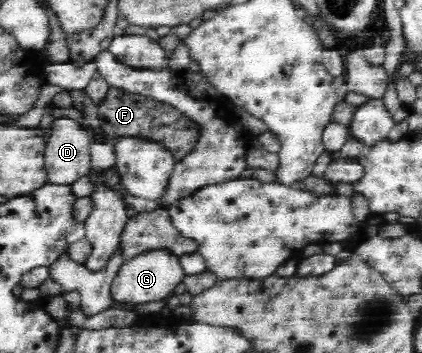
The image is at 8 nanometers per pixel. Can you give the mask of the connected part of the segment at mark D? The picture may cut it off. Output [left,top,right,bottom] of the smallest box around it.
[44,117,91,186]

